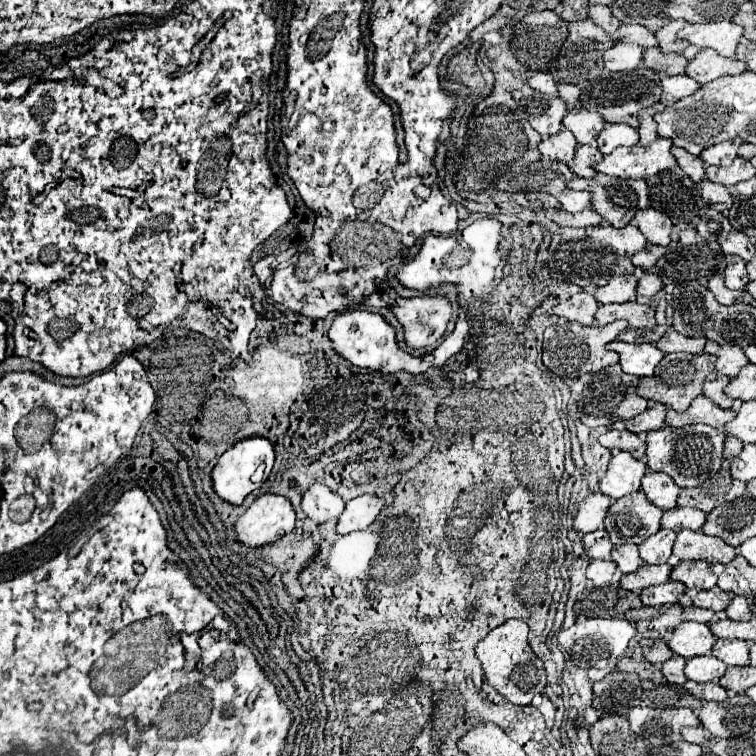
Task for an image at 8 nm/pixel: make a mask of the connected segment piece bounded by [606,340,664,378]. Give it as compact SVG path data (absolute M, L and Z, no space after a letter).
M610 342L606 348L614 350L620 356L620 368L632 376L654 376L656 364L662 360L662 352L652 344L624 344Z

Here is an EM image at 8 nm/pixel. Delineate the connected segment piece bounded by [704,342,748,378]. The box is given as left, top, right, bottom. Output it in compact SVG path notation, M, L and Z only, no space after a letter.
M706 342L704 352L716 356L716 364L714 364L716 372L720 372L728 378L736 376L738 370L748 362L742 348L738 348L738 346L720 346L716 342Z

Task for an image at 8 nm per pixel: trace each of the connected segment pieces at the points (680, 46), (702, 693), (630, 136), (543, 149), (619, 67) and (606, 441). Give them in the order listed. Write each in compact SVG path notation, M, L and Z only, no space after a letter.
M670 20L666 26L662 26L660 30L654 32L654 36L658 38L658 48L660 48L664 54L682 52L682 50L688 46L688 42L676 38L676 32L678 32L684 24L686 24L684 20Z
M716 682L696 684L692 694L696 698L700 698L700 700L716 700L716 702L724 702L726 700L726 690L720 684L716 684Z
M608 124L600 136L596 138L598 150L602 154L610 154L618 146L634 146L638 144L638 132L636 128L628 124Z
M560 130L558 134L544 138L538 144L538 152L542 156L548 156L550 160L558 160L564 164L570 164L570 160L574 158L574 150L576 150L576 140L570 130Z
M616 42L610 50L606 50L606 68L612 72L634 70L642 64L642 48L630 42Z
M608 430L606 434L600 436L600 444L606 448L616 448L616 450L626 450L630 452L636 460L644 458L644 438L638 434L632 434L628 430Z

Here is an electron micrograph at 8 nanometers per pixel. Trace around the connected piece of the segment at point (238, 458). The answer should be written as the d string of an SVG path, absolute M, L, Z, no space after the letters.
M260 436L246 438L246 440L238 442L234 448L226 450L218 458L218 462L216 462L216 466L210 474L212 488L224 502L228 502L232 506L240 506L252 490L256 490L266 481L272 470L272 464L274 464L272 444L266 438L260 438Z

